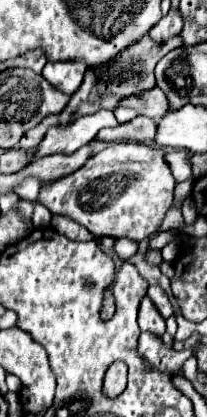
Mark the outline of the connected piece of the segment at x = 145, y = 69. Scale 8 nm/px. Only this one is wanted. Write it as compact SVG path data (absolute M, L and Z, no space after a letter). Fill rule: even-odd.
M145 34L143 38L139 38L139 42L131 44L127 50L123 50L123 54L117 54L111 62L107 62L107 66L97 66L97 68L87 68L83 84L79 86L79 90L71 96L67 108L59 114L49 114L47 118L43 118L43 122L39 122L39 126L35 126L33 130L29 130L27 134L23 134L19 146L21 148L31 148L37 146L43 140L43 134L47 132L49 126L57 126L57 124L65 124L75 120L77 116L85 116L85 114L93 114L101 108L105 110L115 110L119 106L119 102L123 98L129 98L129 94L141 94L143 90L151 90L155 88L155 64L159 62L159 58L163 58L167 52L171 52L173 48L183 46L183 38L179 38L179 34L175 38L169 38L163 44L157 44L149 38L149 34Z

